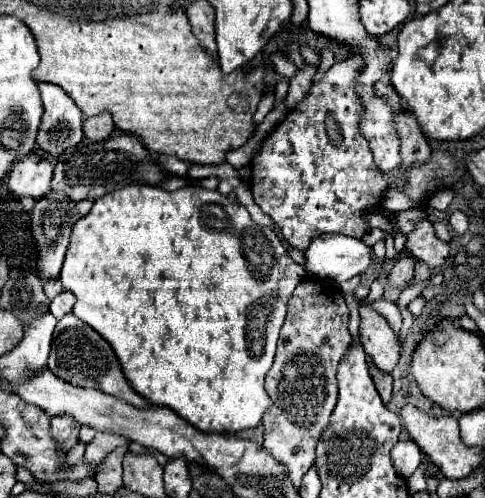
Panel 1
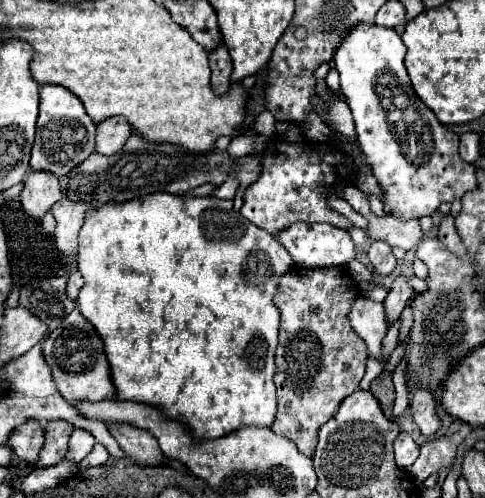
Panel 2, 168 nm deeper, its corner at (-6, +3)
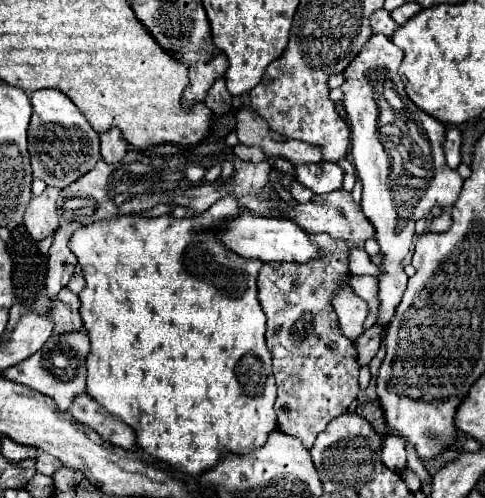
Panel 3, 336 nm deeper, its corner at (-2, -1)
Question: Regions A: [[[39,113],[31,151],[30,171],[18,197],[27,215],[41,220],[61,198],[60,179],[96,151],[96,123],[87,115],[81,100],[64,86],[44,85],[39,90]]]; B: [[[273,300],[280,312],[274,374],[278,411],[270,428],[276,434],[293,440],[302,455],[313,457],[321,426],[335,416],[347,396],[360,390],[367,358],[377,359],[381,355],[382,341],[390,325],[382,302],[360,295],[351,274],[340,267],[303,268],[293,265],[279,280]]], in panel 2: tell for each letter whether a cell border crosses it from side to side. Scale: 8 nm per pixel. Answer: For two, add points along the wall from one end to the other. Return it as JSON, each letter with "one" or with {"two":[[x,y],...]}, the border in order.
{"A":{"two":[[30,169],[48,171],[59,179]]},"B":{"two":[[359,294],[353,300],[348,310],[347,318],[350,328],[365,344],[370,355]]}}

